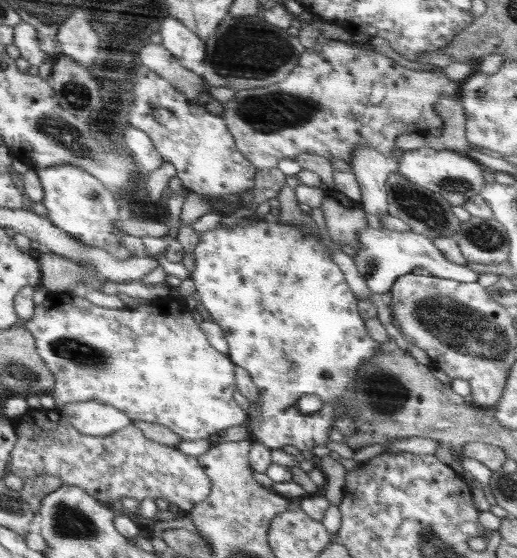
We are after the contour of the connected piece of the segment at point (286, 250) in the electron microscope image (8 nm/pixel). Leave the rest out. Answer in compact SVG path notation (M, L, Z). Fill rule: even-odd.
M267 218L259 221L256 225L244 222L233 229L223 229L222 226L219 226L209 230L200 235L199 242L194 250L196 265L191 279L194 282L197 294L199 294L199 300L207 308L213 320L223 329L228 342L227 355L232 360L232 364L247 371L260 396L258 402L250 402L251 408L247 413L249 440L264 444L272 450L279 449L283 451L283 447L289 445L295 446L300 451L308 450L311 452L314 446L324 445L329 440L329 428L334 426L336 418L339 415L350 416L354 411L356 407L354 401L354 380L356 379L355 376L357 376L357 370L361 368L361 364L369 362L368 360L372 359L374 352L378 351L379 348L380 342L371 339L365 330L365 320L357 311L358 299L355 298L355 294L348 287L343 271L332 261L330 254L334 249L330 249L321 241L319 230L317 230L317 235L313 235L307 229L301 229L297 225L281 225L277 218ZM303 394L319 396L322 400L322 407L311 415L301 414L296 404L299 397L303 396Z

